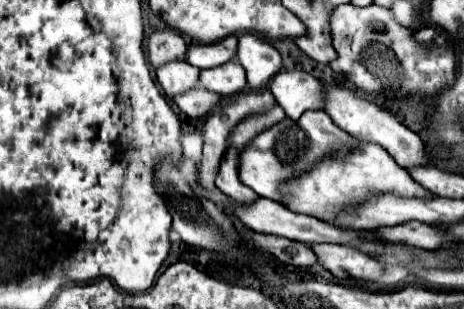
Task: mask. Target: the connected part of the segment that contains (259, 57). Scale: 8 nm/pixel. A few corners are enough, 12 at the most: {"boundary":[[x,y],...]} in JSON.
{"boundary":[[256,34],[238,38],[248,88],[264,88],[282,68],[278,50]]}

